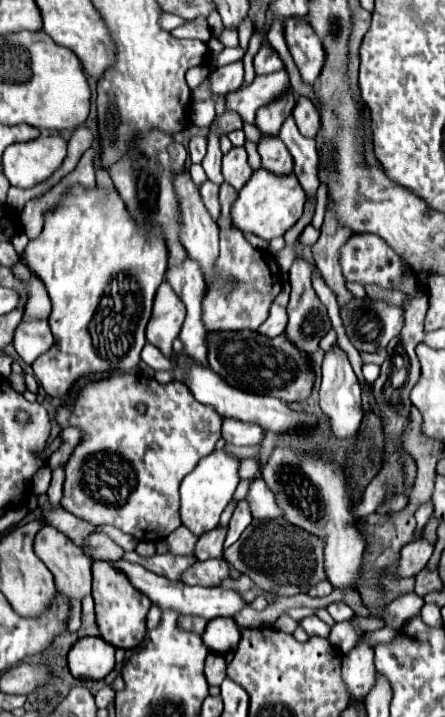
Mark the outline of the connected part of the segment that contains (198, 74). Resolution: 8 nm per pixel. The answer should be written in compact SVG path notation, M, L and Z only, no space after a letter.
M203 64L203 66L197 66L197 68L191 68L191 70L187 72L187 84L189 84L189 88L199 86L199 84L205 80L207 72L209 72L209 68L207 68L205 64Z

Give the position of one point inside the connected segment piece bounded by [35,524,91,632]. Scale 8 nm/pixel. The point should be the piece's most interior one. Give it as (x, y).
(71, 569)

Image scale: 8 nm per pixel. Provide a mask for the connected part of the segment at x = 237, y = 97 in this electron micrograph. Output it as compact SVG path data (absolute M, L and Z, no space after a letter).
M285 68L269 76L257 76L247 88L227 94L227 110L235 110L243 118L243 122L255 124L255 112L261 106L287 94L289 88L291 84Z

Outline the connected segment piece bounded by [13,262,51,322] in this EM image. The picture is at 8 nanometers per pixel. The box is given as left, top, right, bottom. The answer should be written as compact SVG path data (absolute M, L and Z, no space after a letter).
M23 262L19 266L13 268L13 272L19 276L19 278L25 278L29 282L29 302L25 306L25 314L23 314L23 320L21 322L31 322L31 320L41 320L41 318L49 318L49 312L51 312L51 302L49 302L49 296L47 296L47 290L45 286L33 278L29 274L29 270L23 266Z

